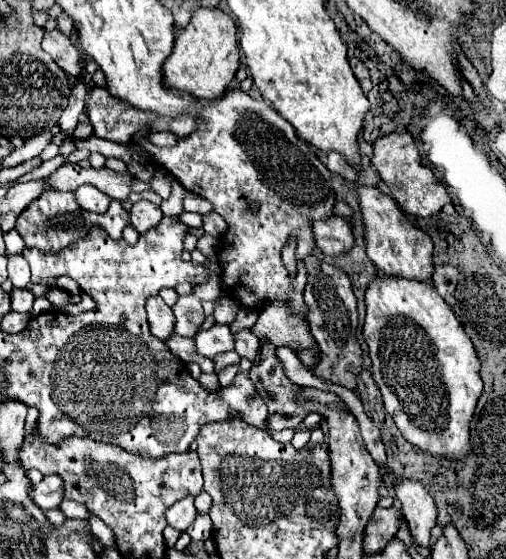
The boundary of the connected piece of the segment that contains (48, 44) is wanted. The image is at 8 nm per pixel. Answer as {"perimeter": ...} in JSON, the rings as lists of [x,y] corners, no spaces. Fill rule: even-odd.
{"perimeter":[[[51,30],[51,32],[45,32],[43,36],[43,50],[55,60],[55,64],[67,72],[69,76],[77,76],[79,70],[81,70],[81,64],[79,64],[79,52],[77,48],[69,42],[69,38],[59,32],[59,30]]]}

